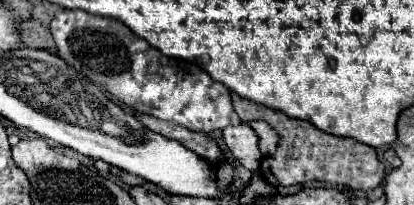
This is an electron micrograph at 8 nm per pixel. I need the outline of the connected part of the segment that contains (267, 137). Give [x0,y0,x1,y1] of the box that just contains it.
[247,120,277,156]

